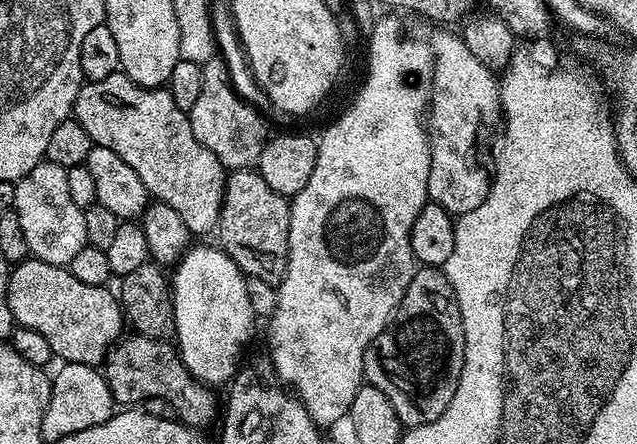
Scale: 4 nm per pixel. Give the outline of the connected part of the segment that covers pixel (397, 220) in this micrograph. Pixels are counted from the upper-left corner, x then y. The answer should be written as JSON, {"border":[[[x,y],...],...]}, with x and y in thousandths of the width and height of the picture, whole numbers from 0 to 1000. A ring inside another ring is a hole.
{"border":[[[600,41],[581,68],[581,106],[575,113],[575,178],[562,203],[562,214],[549,230],[549,241],[507,297],[505,311],[498,313],[499,349],[496,378],[490,378],[490,396],[484,396],[484,414],[469,437],[460,439],[455,455],[455,520],[452,523],[452,586],[449,588],[449,619],[435,637],[435,671],[432,698],[421,714],[418,734],[418,770],[424,777],[421,811],[430,824],[438,863],[447,865],[474,905],[474,914],[490,937],[498,959],[516,964],[523,950],[531,950],[549,930],[549,912],[559,883],[571,867],[571,802],[581,770],[609,732],[619,714],[619,696],[628,685],[641,640],[647,631],[653,606],[650,570],[644,556],[644,525],[647,505],[672,453],[672,387],[675,385],[675,313],[670,286],[666,282],[666,259],[675,227],[677,180],[680,176],[681,124],[677,97],[656,86],[637,86],[631,59],[619,41]]]}

